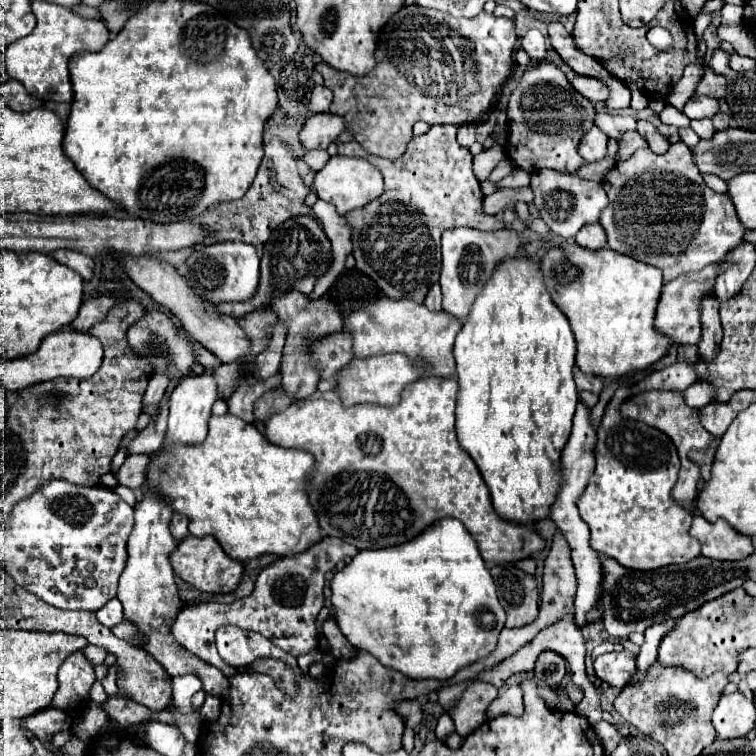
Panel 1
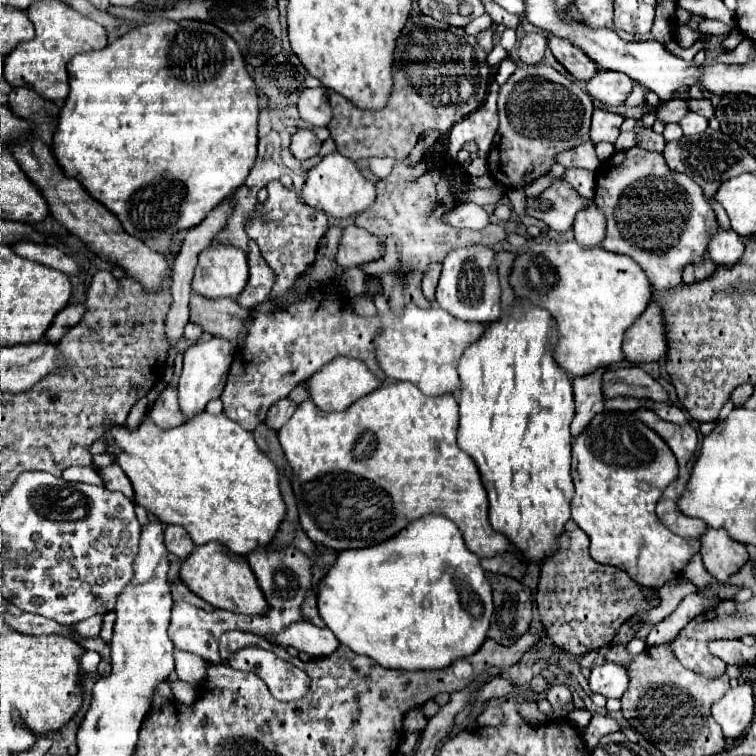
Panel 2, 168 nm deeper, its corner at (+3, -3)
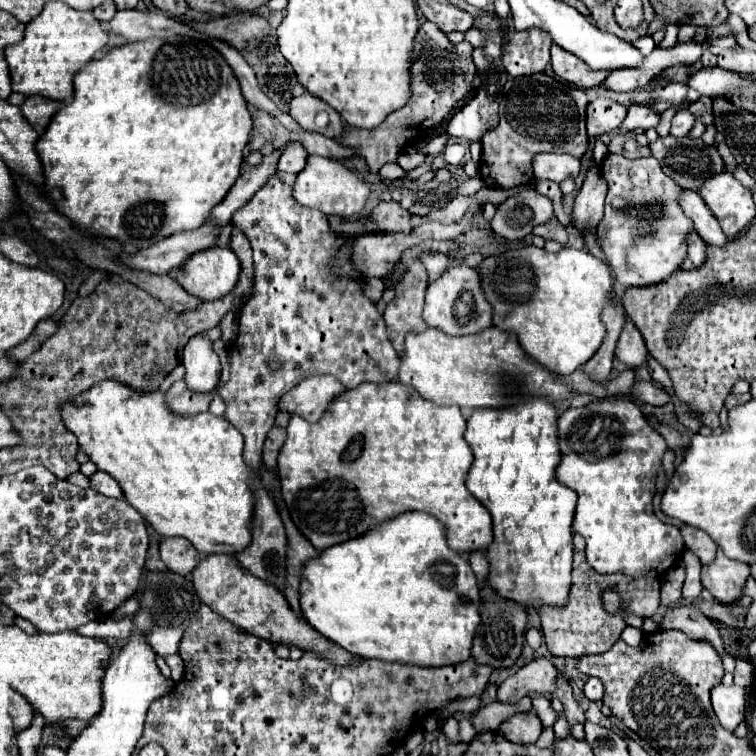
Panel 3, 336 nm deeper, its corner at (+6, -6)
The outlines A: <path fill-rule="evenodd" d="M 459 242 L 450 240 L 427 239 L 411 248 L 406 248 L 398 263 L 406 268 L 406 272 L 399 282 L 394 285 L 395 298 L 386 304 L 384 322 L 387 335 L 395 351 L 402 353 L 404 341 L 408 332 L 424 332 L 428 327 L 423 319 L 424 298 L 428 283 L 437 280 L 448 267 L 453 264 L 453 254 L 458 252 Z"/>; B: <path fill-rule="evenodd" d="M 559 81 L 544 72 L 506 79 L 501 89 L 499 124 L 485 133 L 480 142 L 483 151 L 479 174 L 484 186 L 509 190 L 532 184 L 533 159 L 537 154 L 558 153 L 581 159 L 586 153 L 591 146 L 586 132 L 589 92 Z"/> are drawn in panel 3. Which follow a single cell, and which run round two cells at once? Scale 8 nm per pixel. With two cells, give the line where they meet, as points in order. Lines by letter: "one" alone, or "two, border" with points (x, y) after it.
A: two, border (451, 257), (436, 251), (425, 251), (420, 256), (428, 282)
B: one

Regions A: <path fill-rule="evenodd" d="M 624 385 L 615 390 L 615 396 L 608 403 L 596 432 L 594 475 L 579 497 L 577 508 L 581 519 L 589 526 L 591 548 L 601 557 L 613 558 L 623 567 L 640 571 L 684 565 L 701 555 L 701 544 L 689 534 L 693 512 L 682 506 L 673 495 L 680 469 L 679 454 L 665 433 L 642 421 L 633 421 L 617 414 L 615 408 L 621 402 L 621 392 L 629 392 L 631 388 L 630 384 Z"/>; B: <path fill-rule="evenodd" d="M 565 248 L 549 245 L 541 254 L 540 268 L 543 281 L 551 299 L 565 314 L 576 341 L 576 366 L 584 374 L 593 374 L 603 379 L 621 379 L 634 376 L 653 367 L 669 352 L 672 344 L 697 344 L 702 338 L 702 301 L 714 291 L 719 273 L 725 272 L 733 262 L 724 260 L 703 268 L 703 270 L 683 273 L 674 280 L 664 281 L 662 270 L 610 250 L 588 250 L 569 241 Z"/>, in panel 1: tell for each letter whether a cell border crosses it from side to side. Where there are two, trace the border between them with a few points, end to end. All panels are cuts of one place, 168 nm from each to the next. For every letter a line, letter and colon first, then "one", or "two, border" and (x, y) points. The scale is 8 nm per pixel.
A: one
B: two, border (664, 281), (656, 305), (654, 322), (655, 327), (665, 334), (672, 343)

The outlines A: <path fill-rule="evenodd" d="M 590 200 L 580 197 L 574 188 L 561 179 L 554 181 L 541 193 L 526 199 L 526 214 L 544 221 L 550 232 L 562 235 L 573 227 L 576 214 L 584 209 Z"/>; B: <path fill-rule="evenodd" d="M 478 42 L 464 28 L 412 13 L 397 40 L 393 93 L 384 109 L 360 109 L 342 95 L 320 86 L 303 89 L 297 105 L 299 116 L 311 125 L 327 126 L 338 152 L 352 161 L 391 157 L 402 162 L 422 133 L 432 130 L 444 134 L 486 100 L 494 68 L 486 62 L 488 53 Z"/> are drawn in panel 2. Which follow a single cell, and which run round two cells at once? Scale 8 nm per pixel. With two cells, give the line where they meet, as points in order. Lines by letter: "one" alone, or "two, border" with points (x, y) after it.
A: one
B: two, border (329, 90), (332, 117), (327, 125)

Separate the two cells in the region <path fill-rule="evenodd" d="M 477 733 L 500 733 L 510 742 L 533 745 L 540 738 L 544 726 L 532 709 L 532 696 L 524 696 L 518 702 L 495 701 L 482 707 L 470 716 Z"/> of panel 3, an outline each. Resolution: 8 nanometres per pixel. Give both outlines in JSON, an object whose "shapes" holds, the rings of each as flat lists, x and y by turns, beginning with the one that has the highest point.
{"shapes":[[[524,696,518,702,505,703,495,701,482,707,470,716,470,722,477,733,495,732,500,729,500,725,510,717,518,713,528,712,532,709,532,696]],[[533,709,515,714,509,720,502,722,499,729,507,740,522,745,536,744,542,730,544,730,544,726,541,725,539,717]]]}

